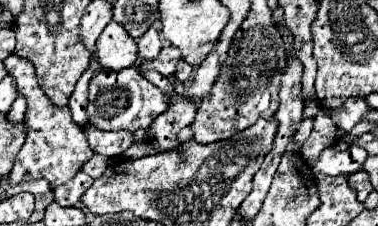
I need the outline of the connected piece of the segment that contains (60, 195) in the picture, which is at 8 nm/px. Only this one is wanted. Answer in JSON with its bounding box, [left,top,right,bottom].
[54,171,94,207]

